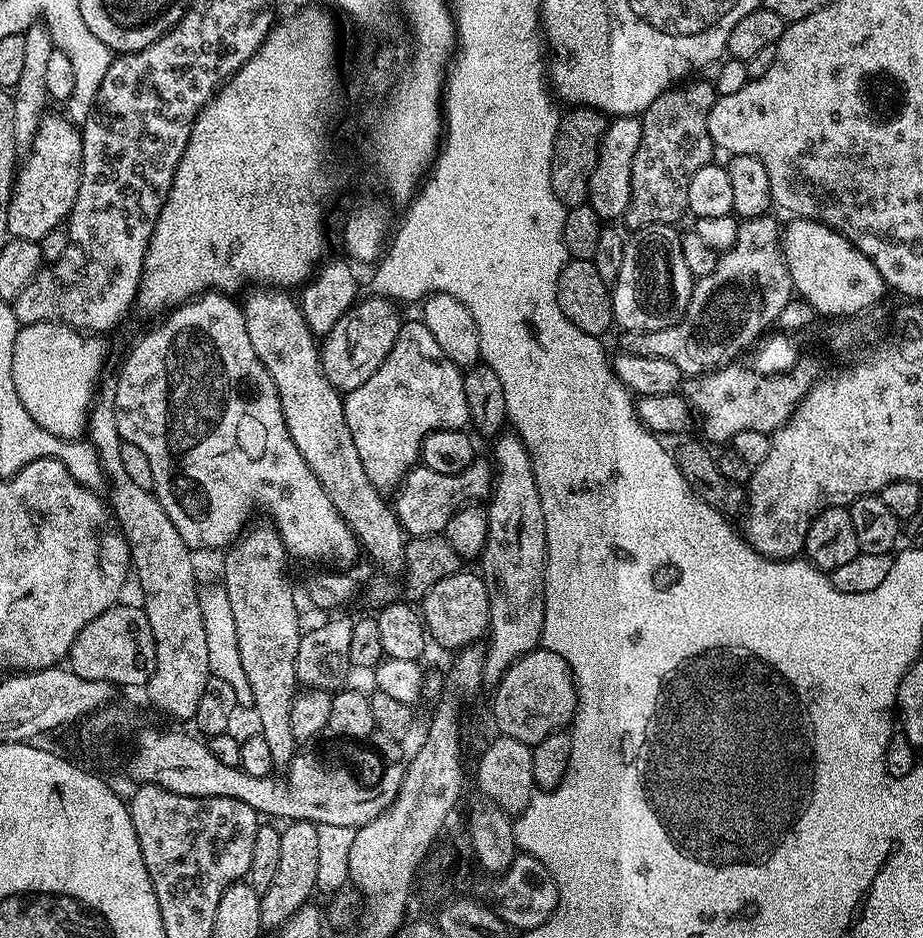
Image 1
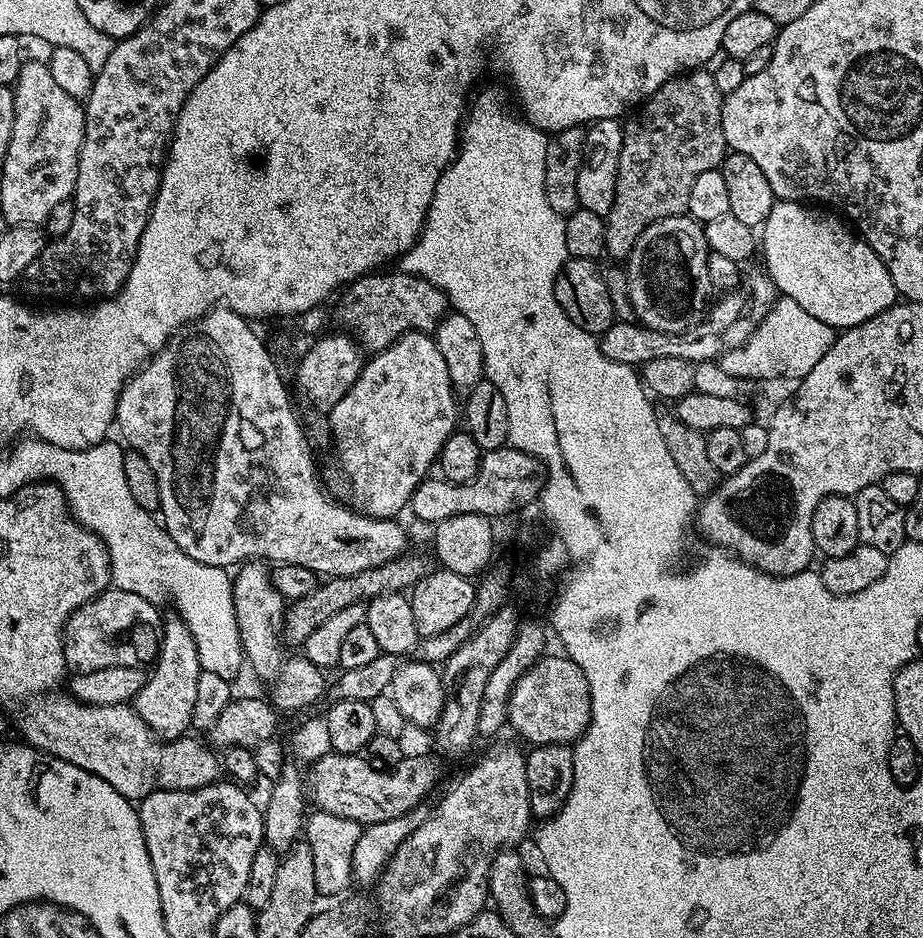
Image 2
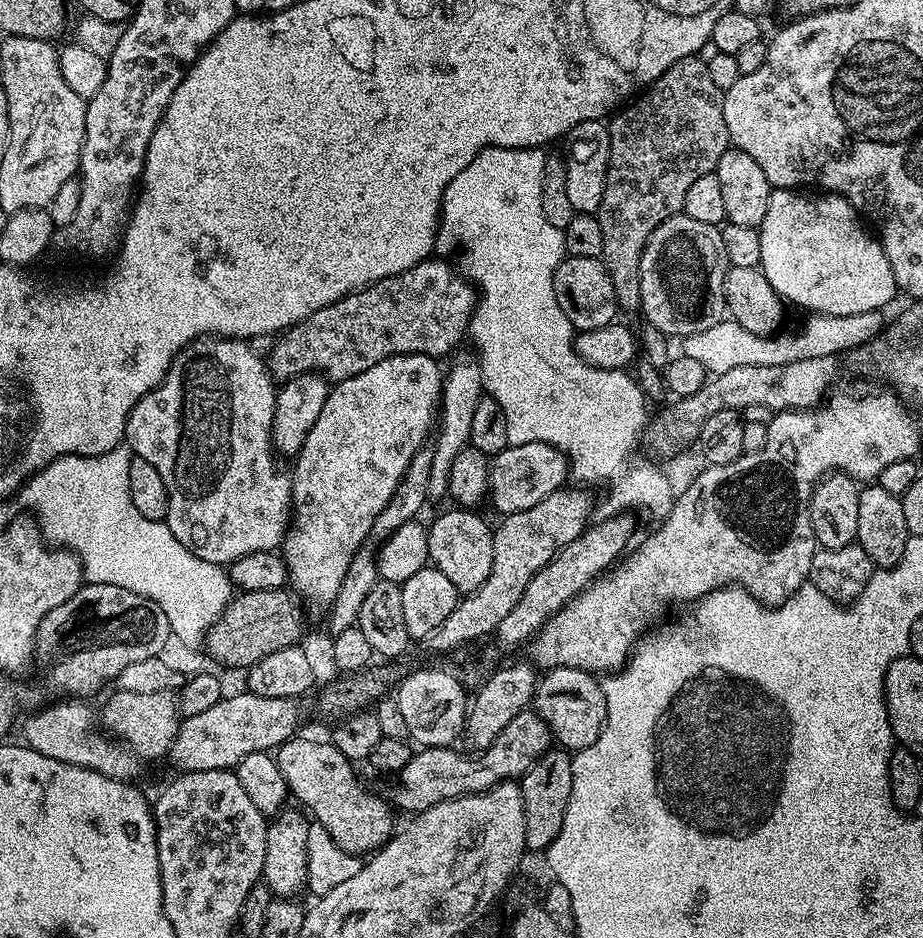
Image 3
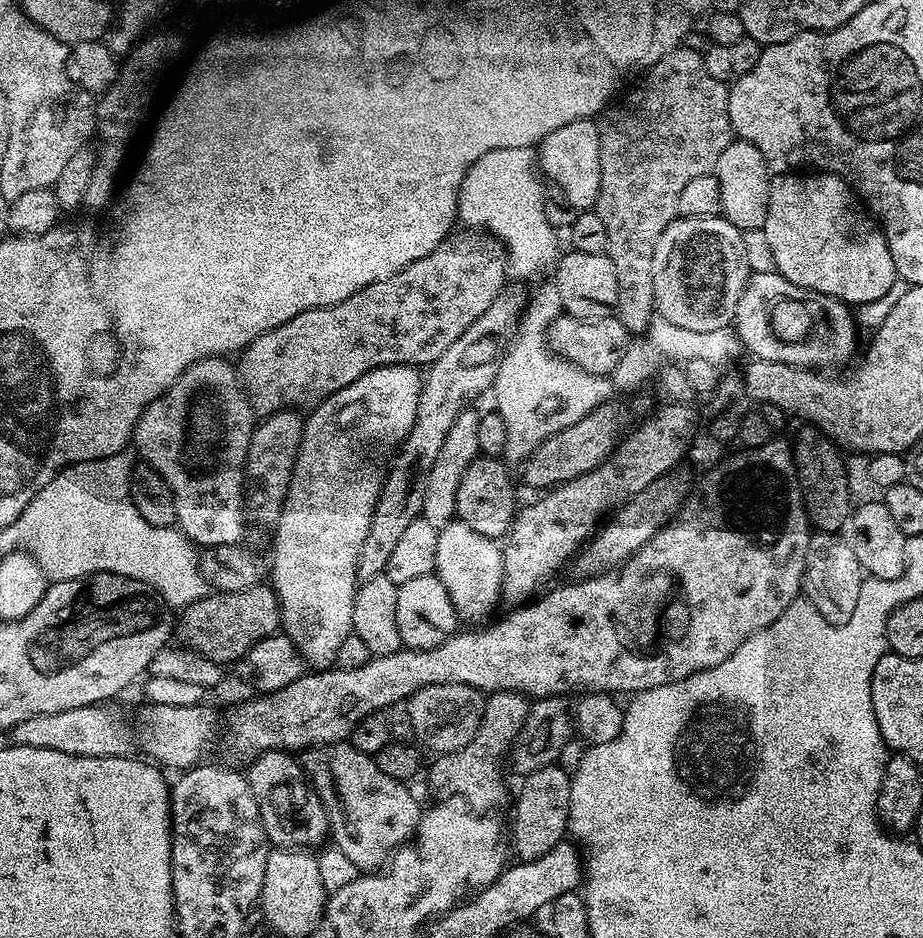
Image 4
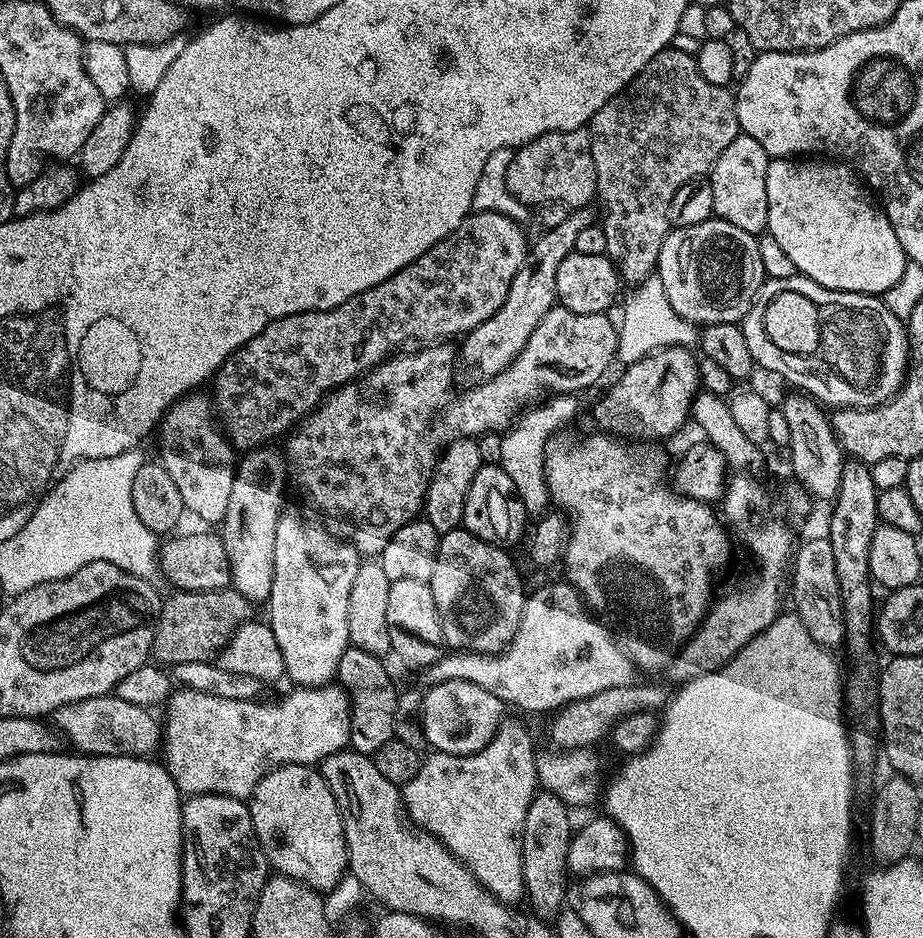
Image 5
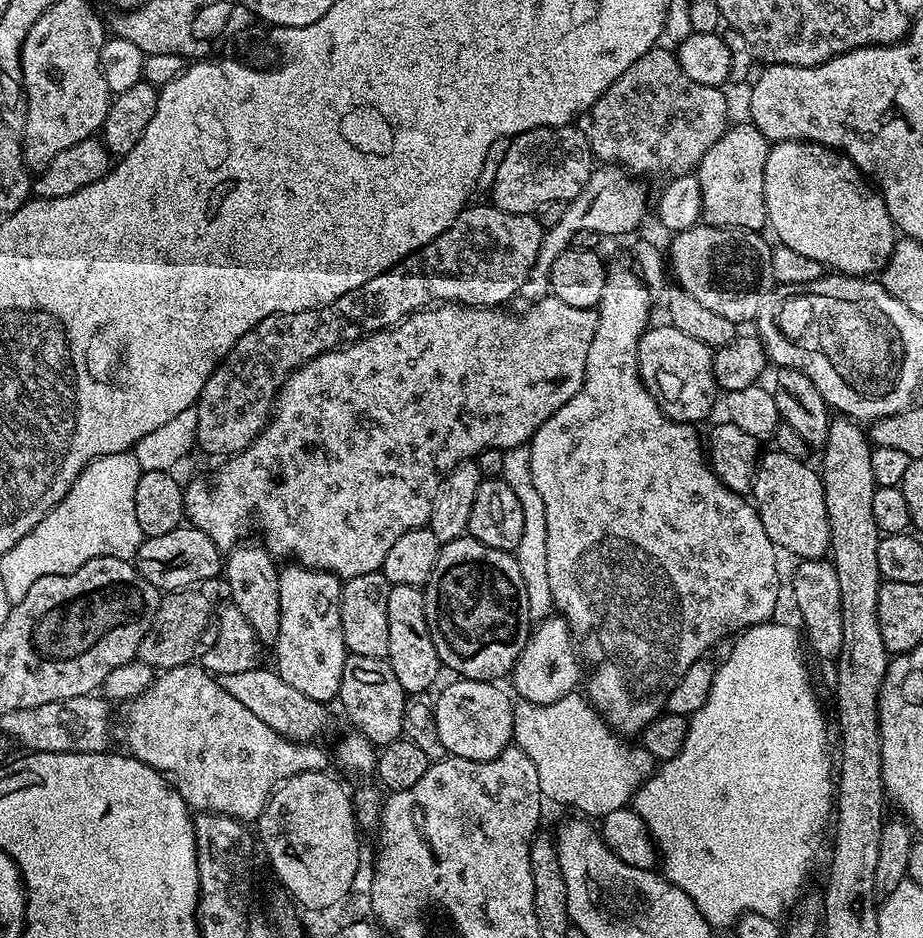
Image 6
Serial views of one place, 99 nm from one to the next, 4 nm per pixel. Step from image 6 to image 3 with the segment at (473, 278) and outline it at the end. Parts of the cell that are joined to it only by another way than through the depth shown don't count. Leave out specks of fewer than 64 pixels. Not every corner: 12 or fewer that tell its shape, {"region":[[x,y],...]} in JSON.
{"region":[[447,259],[349,292],[266,356],[280,382],[443,358],[478,299]]}

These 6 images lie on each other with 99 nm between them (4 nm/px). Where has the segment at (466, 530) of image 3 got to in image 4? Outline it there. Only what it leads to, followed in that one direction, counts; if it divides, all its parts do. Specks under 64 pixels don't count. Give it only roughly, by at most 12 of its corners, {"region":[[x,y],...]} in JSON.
{"region":[[453,518],[435,576],[457,617],[480,626],[501,603],[497,541]]}

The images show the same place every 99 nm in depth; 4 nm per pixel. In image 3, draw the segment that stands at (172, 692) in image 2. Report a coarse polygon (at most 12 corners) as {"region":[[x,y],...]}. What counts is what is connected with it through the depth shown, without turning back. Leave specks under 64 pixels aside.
{"region":[[113,691],[102,724],[141,761],[169,755],[173,693]]}

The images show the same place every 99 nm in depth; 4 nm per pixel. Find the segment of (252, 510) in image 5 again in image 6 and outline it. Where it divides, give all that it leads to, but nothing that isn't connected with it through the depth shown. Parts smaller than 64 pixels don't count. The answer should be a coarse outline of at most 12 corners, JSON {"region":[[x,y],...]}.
{"region":[[263,543],[222,564],[231,607],[262,642],[280,621],[280,568]]}

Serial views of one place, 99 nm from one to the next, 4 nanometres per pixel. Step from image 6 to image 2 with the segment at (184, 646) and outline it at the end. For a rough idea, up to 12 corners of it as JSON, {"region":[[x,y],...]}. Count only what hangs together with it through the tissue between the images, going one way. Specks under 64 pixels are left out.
{"region":[[399,556],[362,574],[325,579],[291,601],[285,645],[306,638],[346,606],[407,593],[430,571]]}

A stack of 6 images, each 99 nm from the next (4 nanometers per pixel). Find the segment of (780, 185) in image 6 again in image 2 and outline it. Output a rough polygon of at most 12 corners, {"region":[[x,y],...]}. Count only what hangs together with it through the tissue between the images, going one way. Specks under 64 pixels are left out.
{"region":[[777,200],[762,225],[777,293],[835,330],[897,303],[839,215]]}

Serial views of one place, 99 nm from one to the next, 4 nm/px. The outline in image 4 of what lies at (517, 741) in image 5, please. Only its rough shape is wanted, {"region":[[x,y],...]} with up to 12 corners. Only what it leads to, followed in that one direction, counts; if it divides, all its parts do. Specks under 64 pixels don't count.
{"region":[[493,692],[466,746],[435,757],[428,784],[476,814],[504,804],[506,757],[529,697]]}

